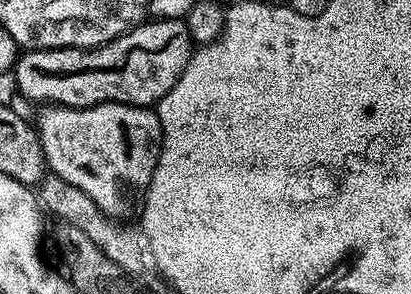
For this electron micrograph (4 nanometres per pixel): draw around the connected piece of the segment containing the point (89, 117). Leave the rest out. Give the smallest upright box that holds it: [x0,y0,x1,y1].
[36,102,162,219]

